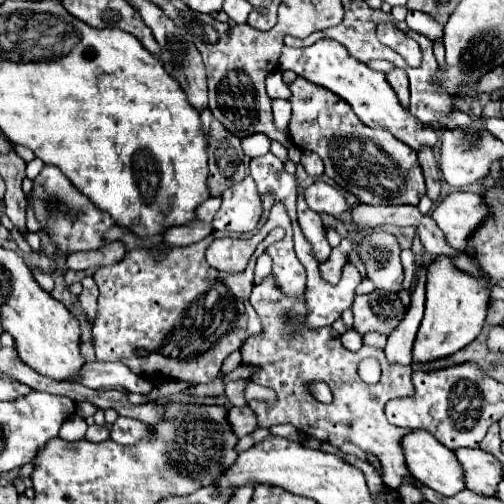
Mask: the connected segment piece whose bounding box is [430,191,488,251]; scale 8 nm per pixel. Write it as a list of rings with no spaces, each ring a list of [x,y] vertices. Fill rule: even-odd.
[[[454,191],[446,195],[430,215],[444,231],[448,245],[466,251],[468,233],[472,233],[488,213],[486,203],[480,199],[478,193]]]

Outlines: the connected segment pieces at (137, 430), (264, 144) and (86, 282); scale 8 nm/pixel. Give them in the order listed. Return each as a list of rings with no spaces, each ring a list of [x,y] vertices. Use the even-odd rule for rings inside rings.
[[[120,417],[114,423],[114,429],[110,433],[110,439],[120,443],[120,445],[136,445],[138,441],[150,437],[154,439],[154,431],[150,431],[150,425],[140,423],[136,419],[128,419],[128,417]]]
[[[262,133],[250,135],[246,139],[242,139],[242,149],[248,157],[258,157],[258,155],[266,155],[270,149],[270,139]]]
[[[84,277],[82,285],[84,285],[84,291],[78,295],[78,303],[88,317],[88,323],[94,325],[94,319],[98,315],[98,287],[92,277]]]

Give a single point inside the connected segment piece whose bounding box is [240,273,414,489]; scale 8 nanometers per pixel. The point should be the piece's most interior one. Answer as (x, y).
(287, 356)

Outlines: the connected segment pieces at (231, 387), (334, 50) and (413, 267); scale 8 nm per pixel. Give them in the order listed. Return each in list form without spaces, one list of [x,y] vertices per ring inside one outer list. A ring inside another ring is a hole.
[[[240,379],[240,381],[232,381],[226,385],[226,397],[230,401],[230,405],[248,405],[248,401],[244,399],[244,387],[246,387],[246,381]]]
[[[320,39],[310,47],[286,47],[284,45],[282,55],[280,55],[280,67],[292,69],[300,77],[334,91],[338,97],[342,97],[344,101],[348,101],[352,105],[354,113],[368,127],[386,129],[396,139],[410,145],[412,149],[420,149],[420,145],[434,147],[438,141],[432,125],[424,125],[416,117],[412,117],[408,111],[404,111],[396,93],[392,91],[390,83],[386,81],[386,73],[374,71],[366,63],[360,63],[358,59],[354,59],[342,43],[336,43],[332,39]]]
[[[404,249],[402,251],[402,267],[404,267],[404,281],[402,283],[402,289],[409,289],[414,279],[416,279],[416,271],[418,271],[418,265],[416,265],[416,255],[412,249]]]

